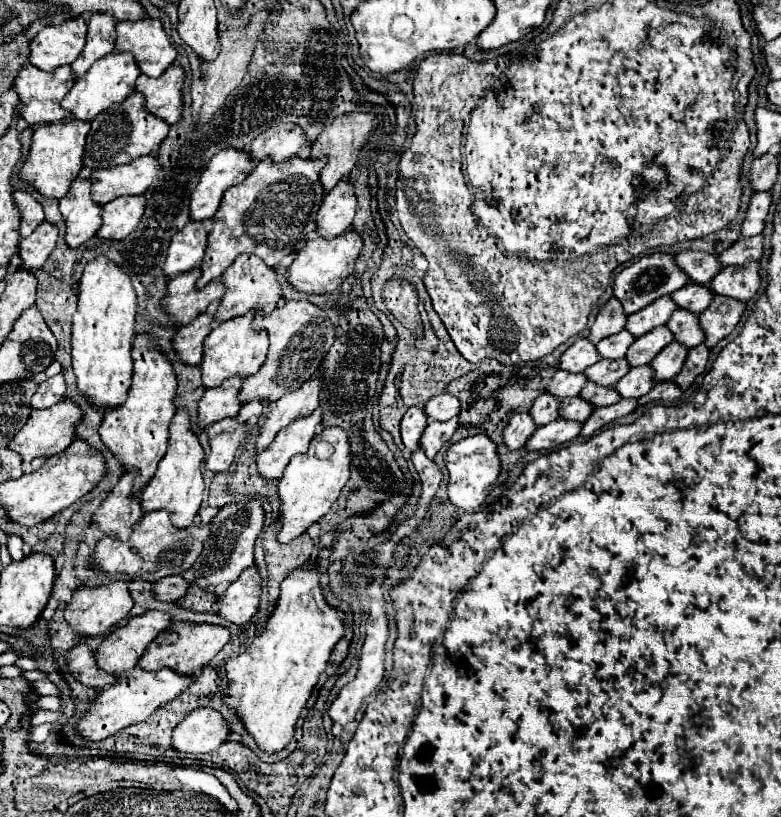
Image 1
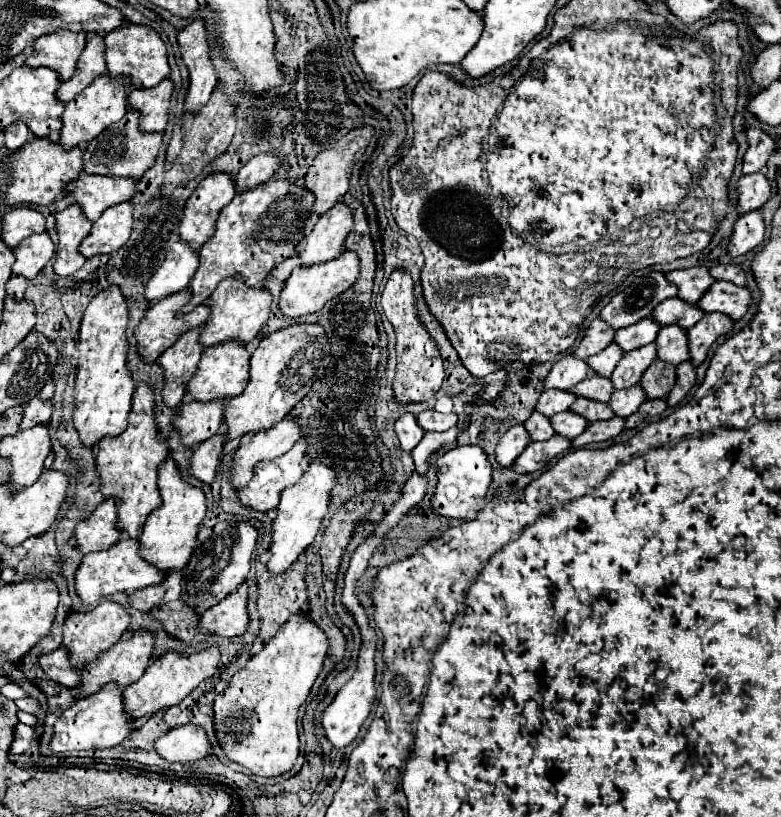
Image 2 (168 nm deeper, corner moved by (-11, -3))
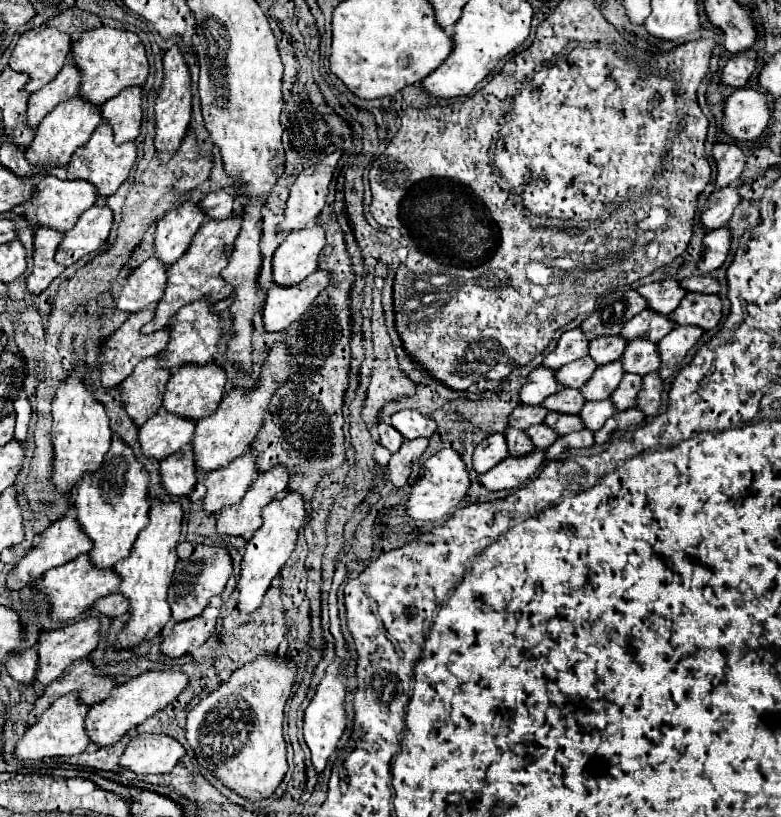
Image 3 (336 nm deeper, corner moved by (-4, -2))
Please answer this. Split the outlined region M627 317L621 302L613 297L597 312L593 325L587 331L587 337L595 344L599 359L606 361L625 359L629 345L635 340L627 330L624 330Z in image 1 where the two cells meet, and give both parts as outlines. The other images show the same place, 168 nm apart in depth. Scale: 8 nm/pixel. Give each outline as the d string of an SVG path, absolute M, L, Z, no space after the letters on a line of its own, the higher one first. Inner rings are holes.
M612 297L597 312L593 325L587 331L588 339L597 345L600 340L621 332L627 317L628 315L623 312L621 302Z
M624 329L621 332L617 332L617 334L612 334L612 336L600 340L595 345L598 358L606 361L625 359L625 353L629 350L629 345L634 340L635 338Z

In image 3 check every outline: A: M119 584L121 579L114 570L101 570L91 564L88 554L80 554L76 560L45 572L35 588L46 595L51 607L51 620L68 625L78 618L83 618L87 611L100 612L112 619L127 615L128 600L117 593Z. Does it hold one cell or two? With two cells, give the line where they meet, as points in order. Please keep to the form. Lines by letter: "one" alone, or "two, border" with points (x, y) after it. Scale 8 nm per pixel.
A: two, border (116, 593), (107, 594), (96, 600), (89, 607), (89, 610)

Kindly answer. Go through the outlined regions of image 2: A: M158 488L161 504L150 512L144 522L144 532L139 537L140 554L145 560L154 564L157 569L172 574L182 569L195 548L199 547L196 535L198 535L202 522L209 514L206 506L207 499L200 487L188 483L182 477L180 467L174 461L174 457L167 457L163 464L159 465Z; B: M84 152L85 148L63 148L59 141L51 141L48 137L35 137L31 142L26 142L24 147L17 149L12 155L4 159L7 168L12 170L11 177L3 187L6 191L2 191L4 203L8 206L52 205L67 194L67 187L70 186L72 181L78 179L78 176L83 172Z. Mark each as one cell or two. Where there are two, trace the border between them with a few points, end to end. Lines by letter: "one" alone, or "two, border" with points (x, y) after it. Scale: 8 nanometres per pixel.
A: one
B: one

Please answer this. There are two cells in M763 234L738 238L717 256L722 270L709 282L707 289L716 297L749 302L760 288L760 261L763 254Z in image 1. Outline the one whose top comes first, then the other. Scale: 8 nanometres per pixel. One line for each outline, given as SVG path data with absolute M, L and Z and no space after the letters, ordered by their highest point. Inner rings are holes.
M763 234L751 238L738 238L731 242L727 250L717 256L722 268L726 266L741 266L749 261L759 261L763 254Z
M749 261L741 266L726 266L709 282L707 289L716 297L734 298L749 302L760 288L760 261Z

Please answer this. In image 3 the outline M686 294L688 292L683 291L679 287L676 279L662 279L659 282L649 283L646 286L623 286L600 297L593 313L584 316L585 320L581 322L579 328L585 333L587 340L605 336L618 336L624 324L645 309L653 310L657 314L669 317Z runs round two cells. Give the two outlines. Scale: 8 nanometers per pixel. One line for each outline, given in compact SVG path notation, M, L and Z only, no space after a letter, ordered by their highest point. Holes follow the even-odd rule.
M662 279L646 286L636 286L636 289L645 298L647 309L668 317L688 294L679 287L676 279Z
M623 286L600 297L593 313L584 316L579 328L587 340L618 336L624 324L645 309L646 300L637 293L636 286Z

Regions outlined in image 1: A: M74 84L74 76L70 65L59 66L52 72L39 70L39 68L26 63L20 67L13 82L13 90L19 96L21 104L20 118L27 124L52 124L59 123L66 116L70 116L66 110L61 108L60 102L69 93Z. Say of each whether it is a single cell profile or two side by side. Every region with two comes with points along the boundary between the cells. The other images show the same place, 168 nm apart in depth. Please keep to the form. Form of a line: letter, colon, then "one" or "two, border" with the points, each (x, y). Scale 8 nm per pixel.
A: one

